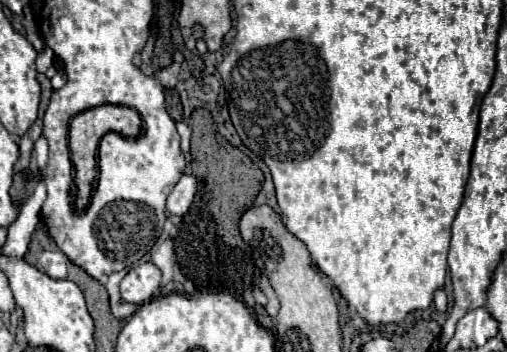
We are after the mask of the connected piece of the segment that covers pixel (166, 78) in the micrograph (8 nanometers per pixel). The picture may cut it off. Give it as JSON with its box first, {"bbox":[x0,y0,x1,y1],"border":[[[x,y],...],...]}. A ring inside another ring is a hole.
{"bbox":[155,62,181,89],"border":[[[173,62],[173,65],[169,65],[169,67],[161,69],[161,71],[157,71],[157,73],[155,73],[155,79],[157,79],[163,87],[173,89],[177,84],[177,75],[179,75],[180,70],[181,65],[177,62]]]}

